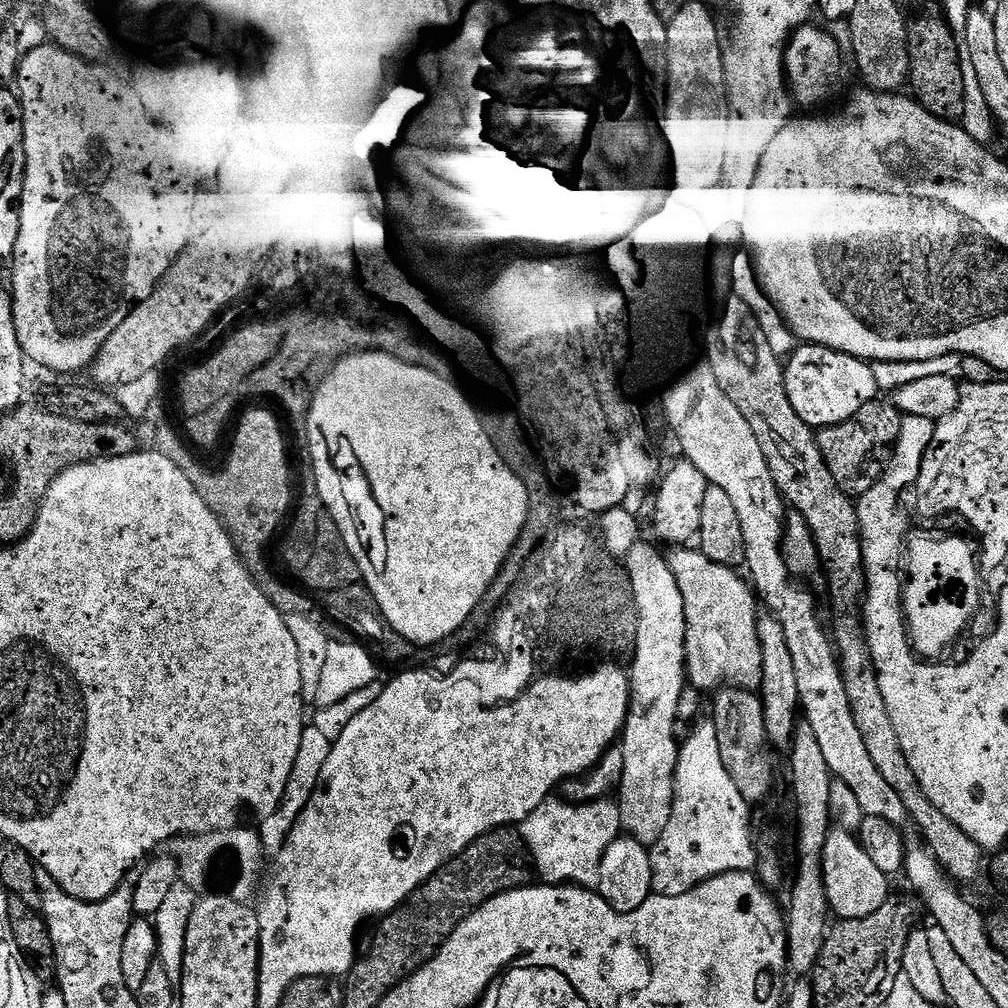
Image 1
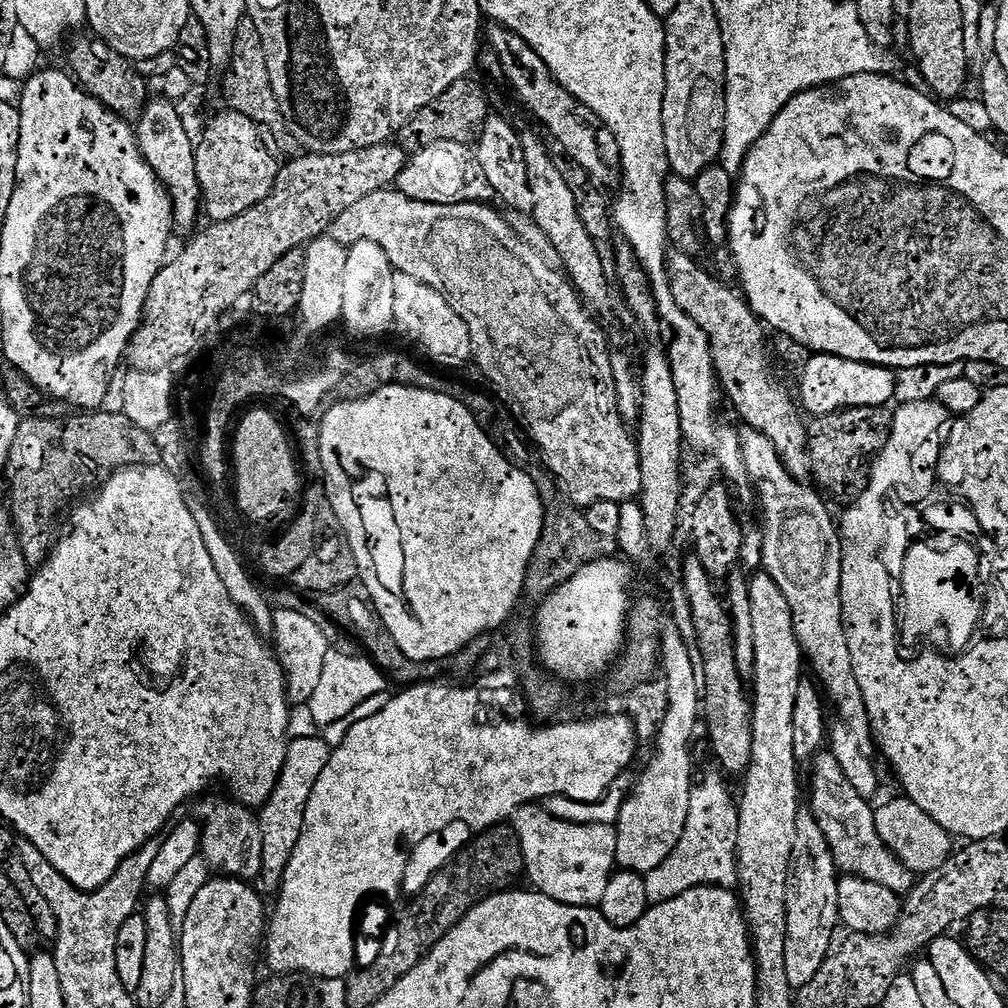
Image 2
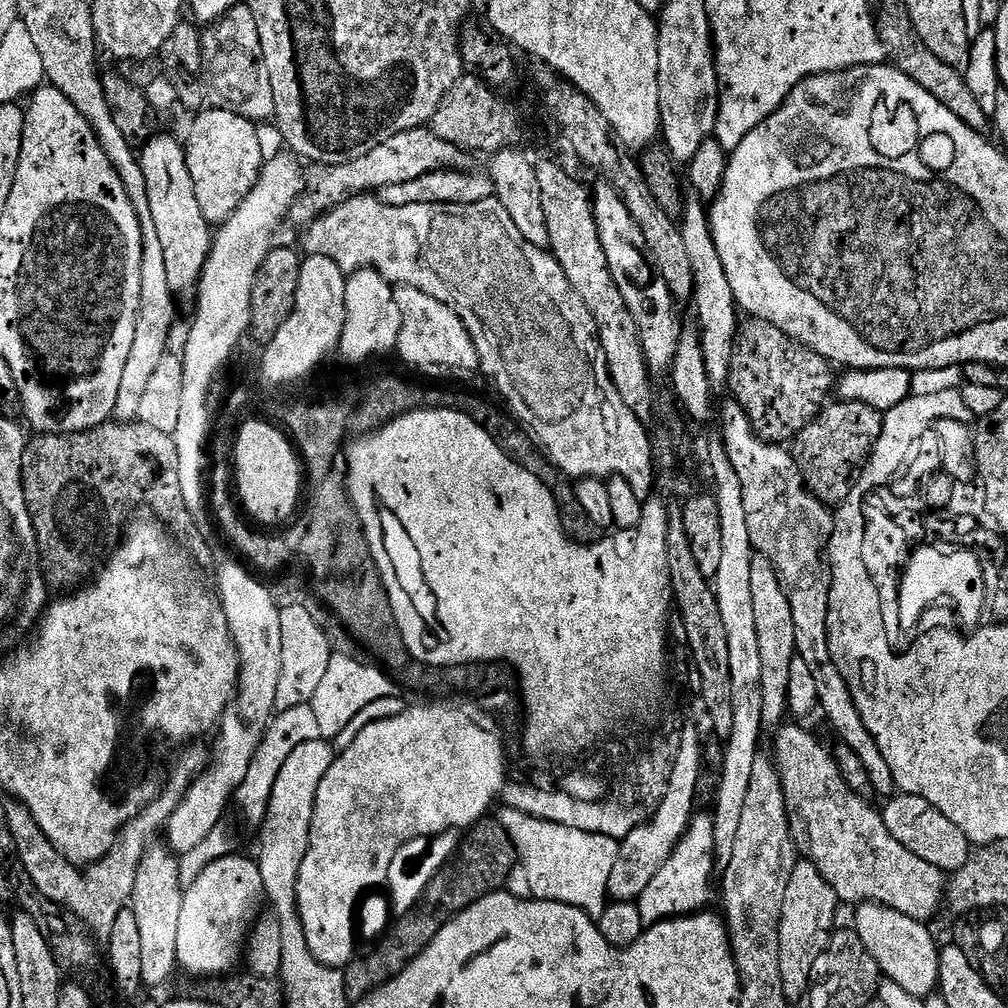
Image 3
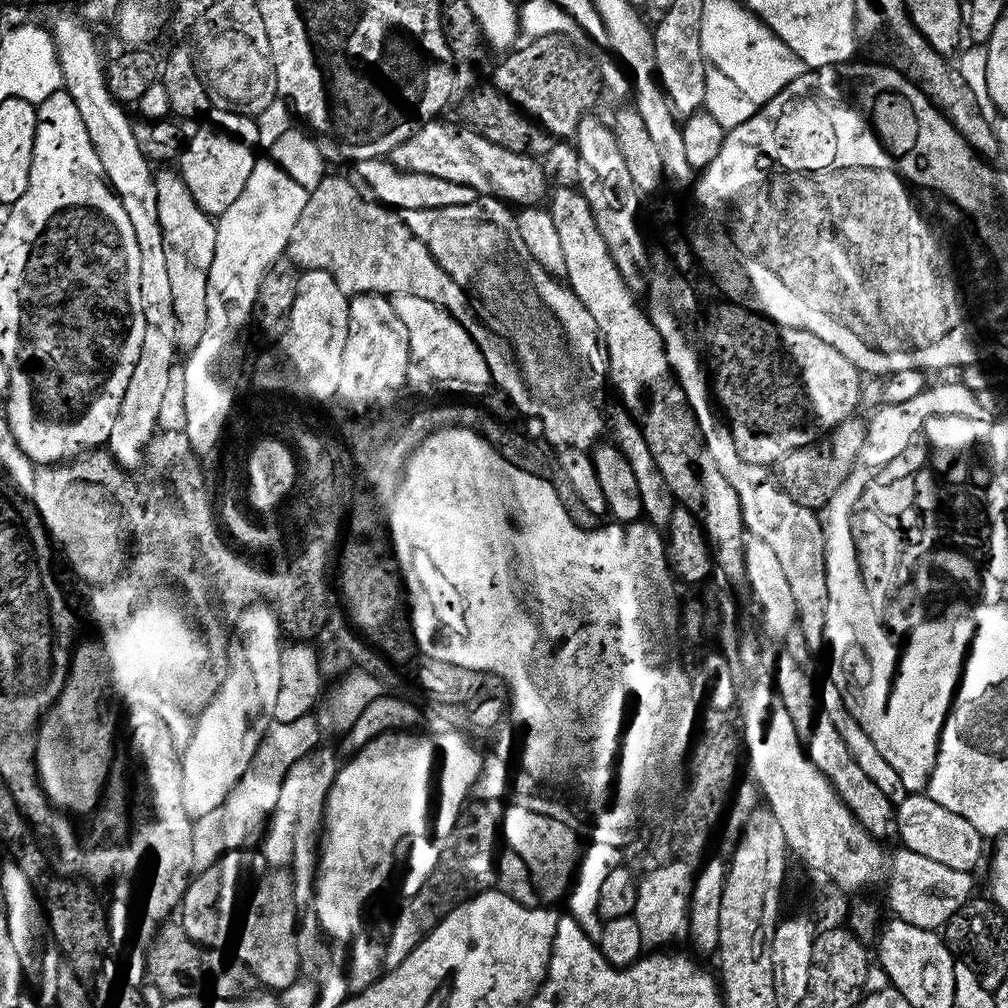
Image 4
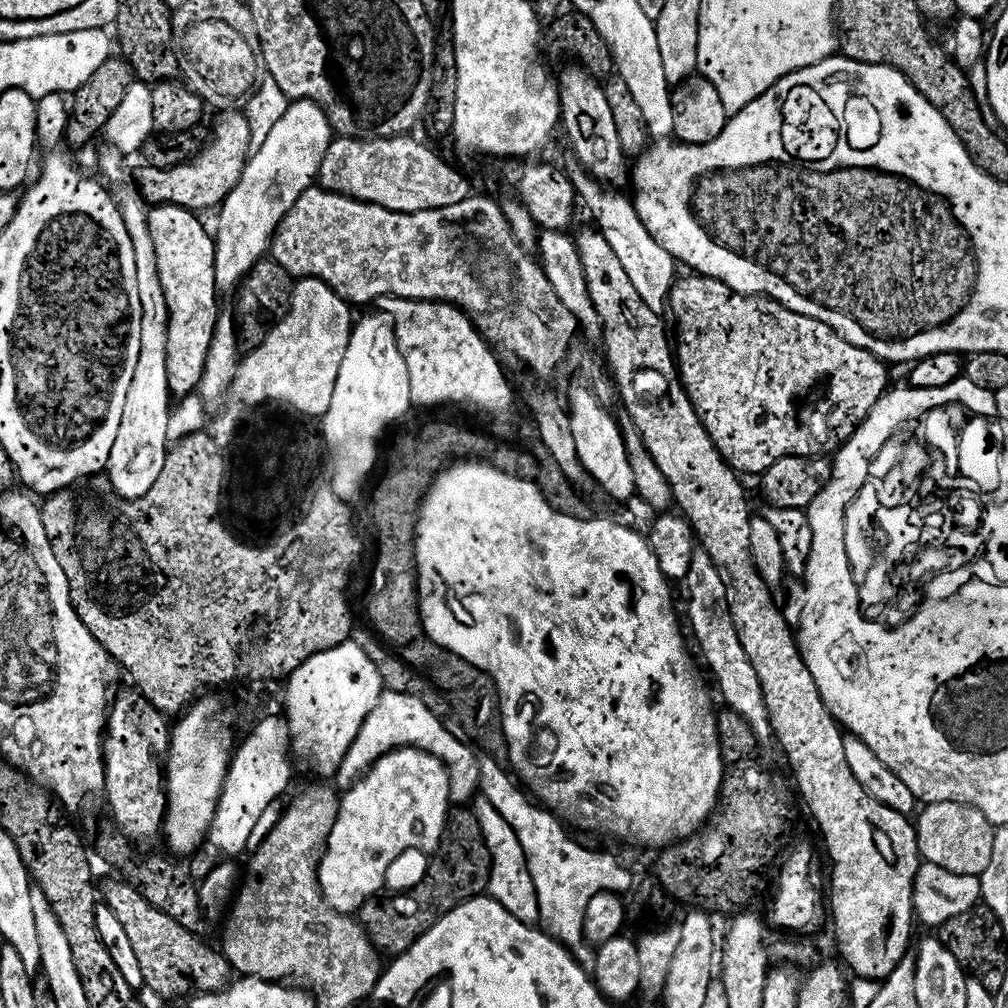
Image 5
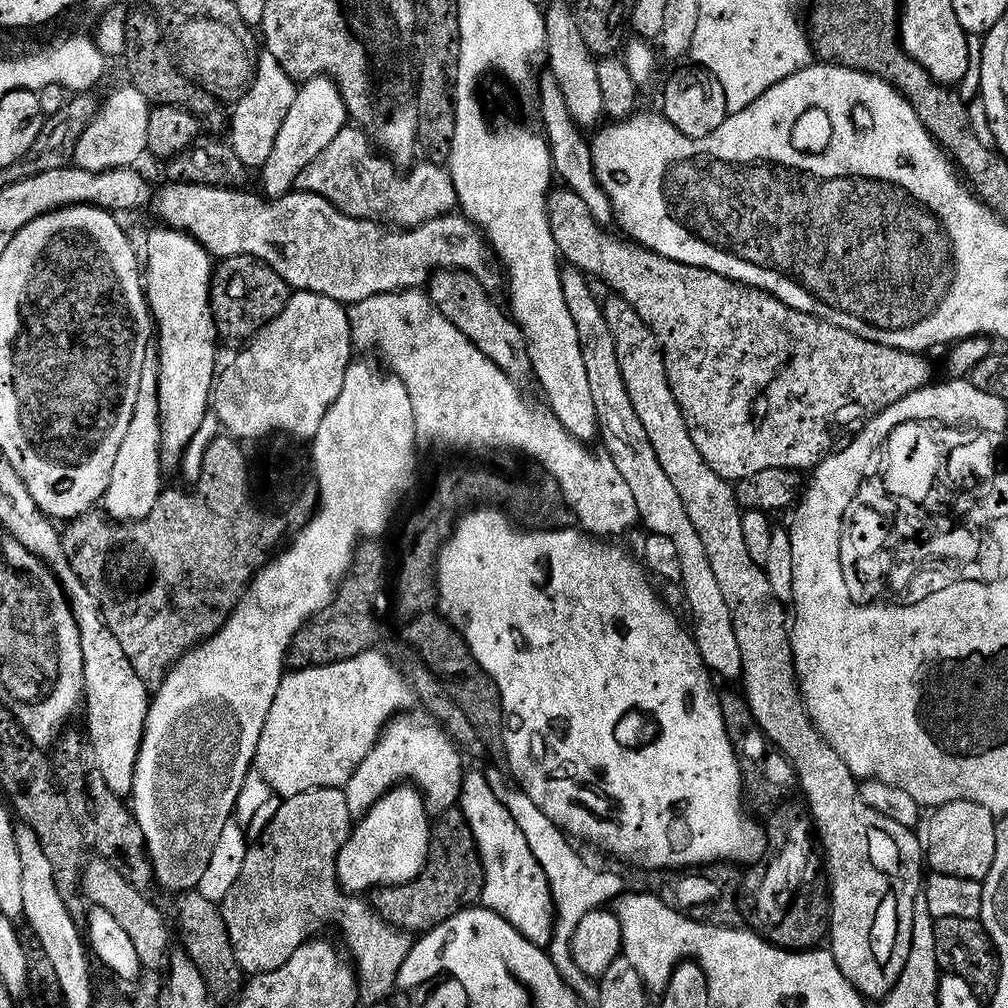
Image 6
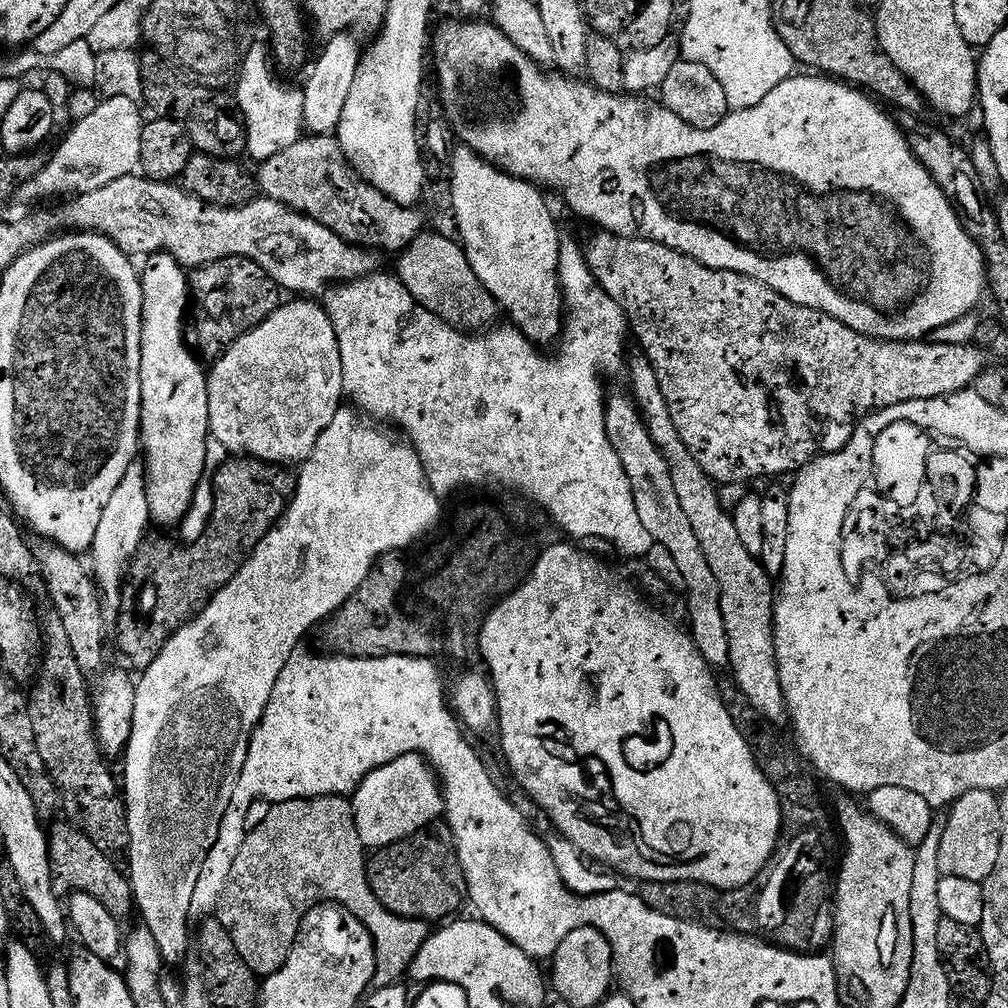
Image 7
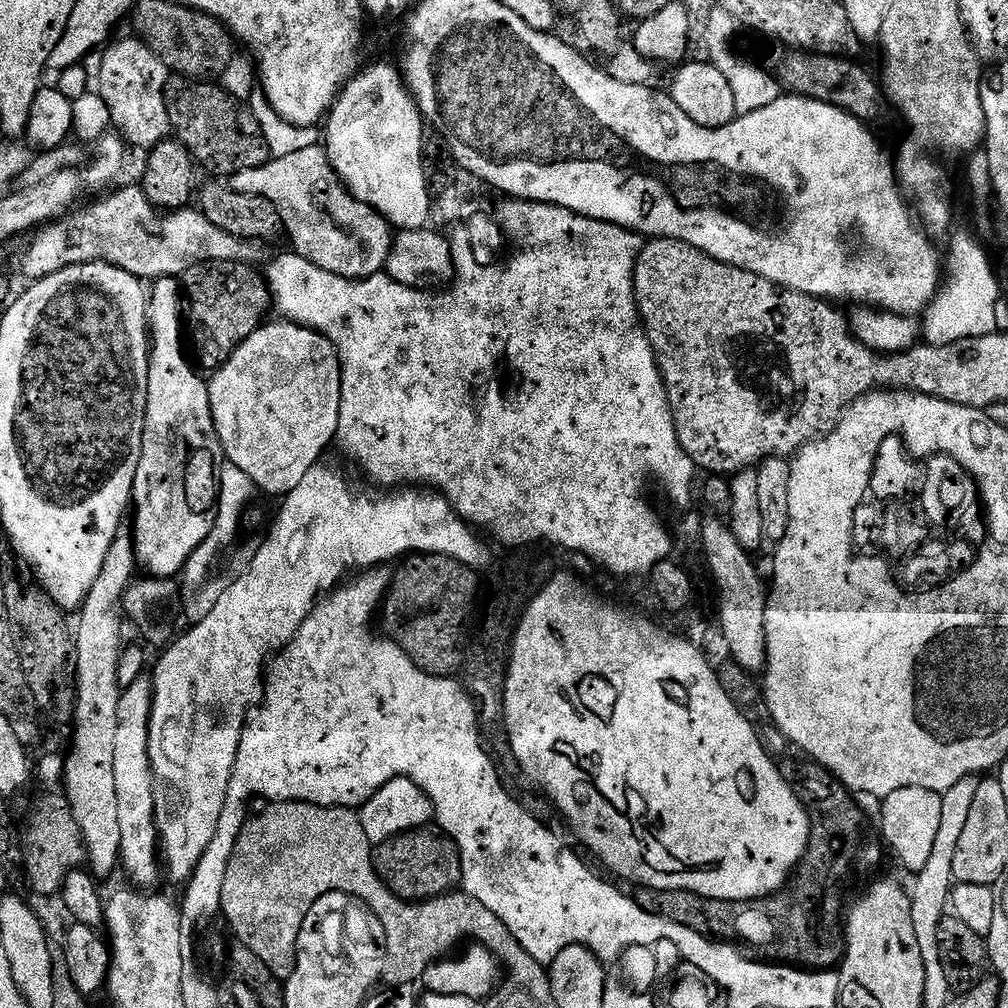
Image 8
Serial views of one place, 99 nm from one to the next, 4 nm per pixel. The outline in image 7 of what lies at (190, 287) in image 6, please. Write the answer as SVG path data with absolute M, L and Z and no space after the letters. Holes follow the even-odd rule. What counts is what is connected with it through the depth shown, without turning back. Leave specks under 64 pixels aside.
M158 252L147 257L140 285L144 295L142 306L142 406L140 407L140 446L144 477L148 487L151 523L180 524L196 500L196 487L204 480L208 468L210 445L210 398L208 372L192 357L184 345L184 311L190 308L190 276L175 256Z

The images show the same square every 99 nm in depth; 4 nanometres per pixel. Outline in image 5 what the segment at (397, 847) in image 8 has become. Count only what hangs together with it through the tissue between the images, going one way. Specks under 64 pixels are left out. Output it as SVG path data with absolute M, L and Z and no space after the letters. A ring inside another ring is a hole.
M464 806L456 809L448 813L444 841L431 857L428 872L420 884L403 893L402 898L394 899L396 901L388 909L384 909L380 898L370 899L360 908L360 923L372 937L377 952L385 957L395 958L409 951L443 916L488 892L488 883L492 877L492 855L484 841L482 826L475 811Z

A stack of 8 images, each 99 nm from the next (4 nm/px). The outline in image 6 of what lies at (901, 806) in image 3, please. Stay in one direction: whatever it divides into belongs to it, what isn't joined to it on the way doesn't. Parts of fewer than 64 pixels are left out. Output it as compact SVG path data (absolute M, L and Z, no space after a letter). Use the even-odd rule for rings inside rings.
M959 800L935 809L932 829L926 836L926 864L935 874L983 882L994 866L997 817L978 802Z

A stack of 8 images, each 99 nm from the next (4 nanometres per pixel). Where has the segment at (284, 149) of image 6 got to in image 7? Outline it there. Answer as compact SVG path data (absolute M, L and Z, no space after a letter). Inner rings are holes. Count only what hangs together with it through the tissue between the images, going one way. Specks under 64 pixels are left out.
M339 32L331 37L324 48L324 53L316 60L308 81L302 84L305 96L304 127L309 133L326 136L335 133L340 126L346 110L346 98L350 98L350 86L354 86L354 74L358 74L358 66L362 55L362 44L355 40L355 35Z

